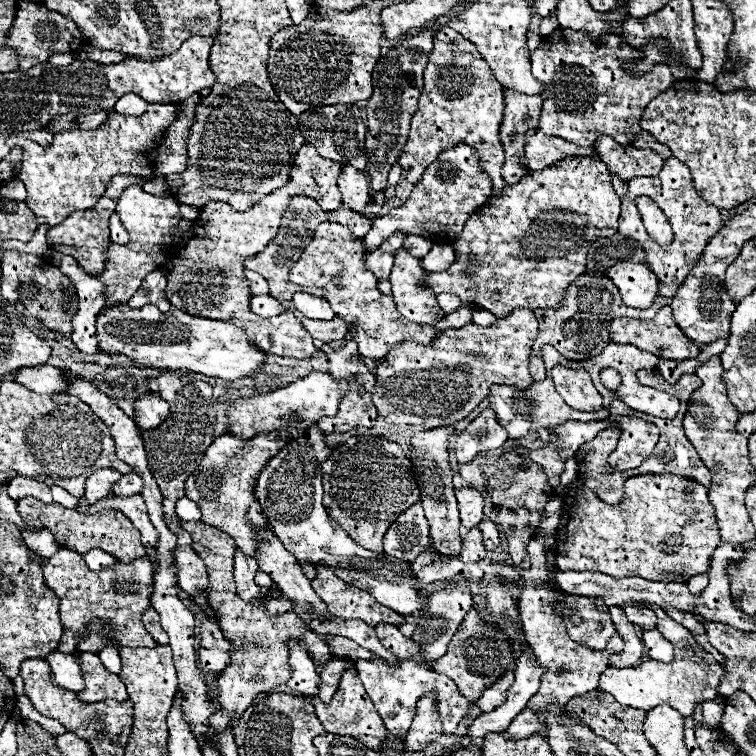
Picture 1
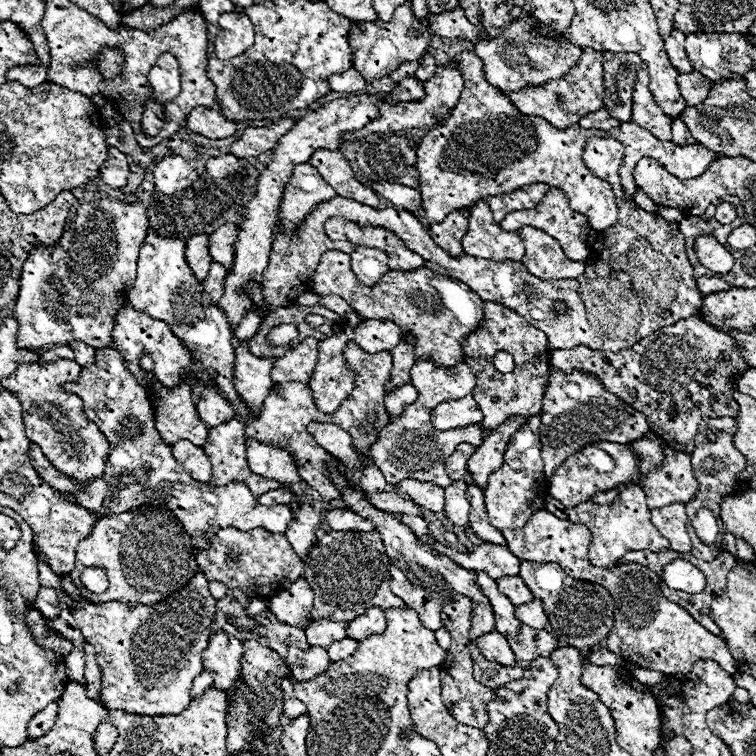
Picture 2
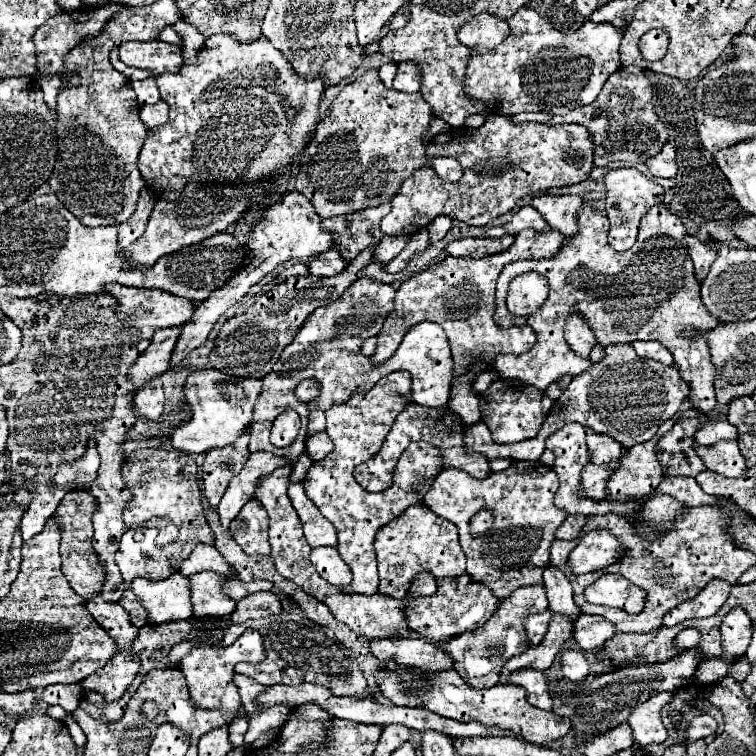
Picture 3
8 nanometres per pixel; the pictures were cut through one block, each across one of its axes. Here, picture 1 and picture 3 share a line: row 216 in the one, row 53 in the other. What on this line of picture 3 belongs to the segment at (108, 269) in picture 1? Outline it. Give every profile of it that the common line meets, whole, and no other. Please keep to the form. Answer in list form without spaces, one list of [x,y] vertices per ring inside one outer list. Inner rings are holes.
[[[162,40],[124,42],[119,46],[119,58],[127,66],[148,70],[152,76],[164,72],[178,74],[184,66],[180,46]]]

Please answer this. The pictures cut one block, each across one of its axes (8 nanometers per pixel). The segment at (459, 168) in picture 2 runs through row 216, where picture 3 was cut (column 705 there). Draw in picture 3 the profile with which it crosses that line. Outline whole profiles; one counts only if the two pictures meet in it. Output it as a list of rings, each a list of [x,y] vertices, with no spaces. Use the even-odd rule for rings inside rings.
[[[712,422],[712,424],[702,426],[696,432],[696,442],[704,444],[704,446],[710,446],[710,444],[714,444],[718,440],[729,438],[738,438],[738,430],[730,422]],[[722,580],[710,582],[696,598],[682,602],[678,608],[674,608],[670,614],[666,614],[664,624],[666,626],[676,626],[678,622],[686,618],[706,618],[714,616],[716,610],[726,602],[730,592],[730,584]]]

